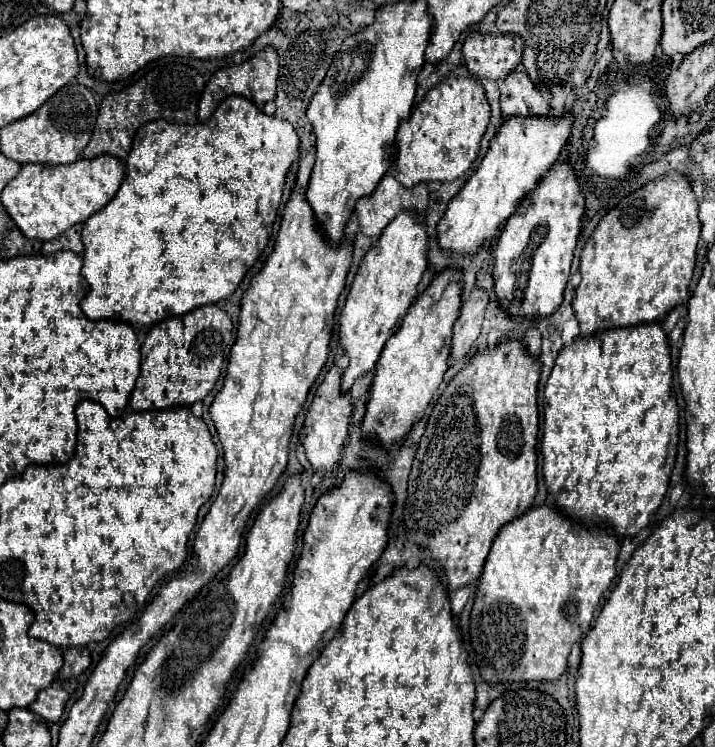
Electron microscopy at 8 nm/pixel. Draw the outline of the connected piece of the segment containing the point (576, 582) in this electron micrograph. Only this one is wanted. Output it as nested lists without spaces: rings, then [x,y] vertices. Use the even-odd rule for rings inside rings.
[[[548,506],[532,508],[518,520],[506,524],[492,544],[470,614],[470,640],[482,678],[488,684],[516,680],[556,682],[566,670],[572,644],[590,632],[596,606],[616,576],[618,552],[620,544],[608,530],[594,534],[580,522],[568,520]]]

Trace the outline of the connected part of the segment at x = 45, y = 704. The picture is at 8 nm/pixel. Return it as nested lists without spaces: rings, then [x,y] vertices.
[[[56,682],[48,690],[38,692],[38,698],[34,700],[34,704],[30,704],[30,710],[42,716],[46,722],[58,722],[68,698],[70,694]]]

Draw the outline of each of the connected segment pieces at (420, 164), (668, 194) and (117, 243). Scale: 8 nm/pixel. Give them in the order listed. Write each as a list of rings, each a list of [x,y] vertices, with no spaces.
[[[456,76],[442,80],[398,128],[396,180],[404,188],[410,188],[420,182],[452,182],[464,176],[478,156],[488,122],[490,104],[476,80]]]
[[[670,172],[664,178],[650,182],[642,190],[636,190],[628,198],[624,198],[600,220],[580,256],[582,282],[576,288],[576,298],[572,302],[574,316],[580,324],[580,336],[588,338],[600,330],[662,322],[690,296],[688,286],[694,274],[698,238],[698,200],[692,192],[692,184],[688,182],[688,178]]]
[[[228,96],[216,112],[206,120],[198,124],[172,124],[166,120],[154,120],[150,124],[144,124],[132,142],[130,156],[126,158],[126,178],[122,180],[120,190],[116,196],[94,216],[90,216],[84,222],[82,230],[82,242],[84,242],[84,268],[82,274],[90,282],[88,296],[80,302],[80,308],[86,312],[90,320],[124,320],[128,324],[156,324],[170,316],[182,316],[198,306],[204,304],[216,304],[222,298],[228,298],[244,278],[246,270],[258,260],[262,254],[268,234],[272,230],[272,224],[278,214],[278,206],[282,200],[282,188],[286,182],[286,174],[290,172],[290,166],[300,160],[298,152],[300,140],[294,132],[294,126],[288,120],[280,120],[274,116],[268,116],[260,106],[256,106],[252,100],[246,100],[244,96]]]

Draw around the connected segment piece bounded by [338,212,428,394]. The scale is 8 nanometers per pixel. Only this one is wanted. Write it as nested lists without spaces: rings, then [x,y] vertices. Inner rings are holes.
[[[402,212],[394,224],[388,224],[386,232],[382,232],[378,242],[362,258],[344,302],[338,328],[340,346],[350,358],[350,366],[342,374],[340,388],[344,394],[350,392],[356,378],[368,374],[376,366],[384,344],[398,330],[408,308],[414,304],[420,278],[428,268],[426,248],[428,244],[422,220],[414,212]]]

